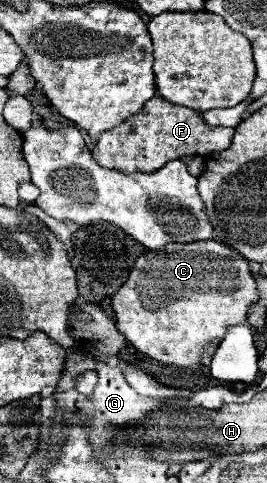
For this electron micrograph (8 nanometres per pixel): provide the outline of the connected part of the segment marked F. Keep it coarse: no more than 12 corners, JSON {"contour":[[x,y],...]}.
{"contour":[[152,97],[104,131],[106,169],[154,173],[184,155],[230,147],[234,129]]}

